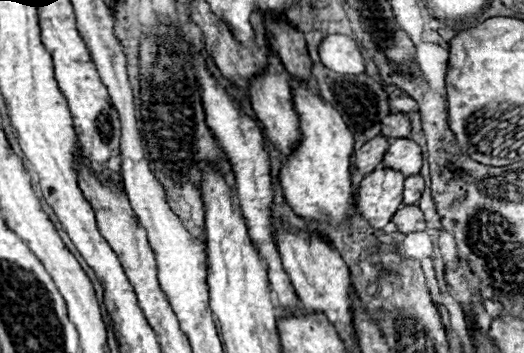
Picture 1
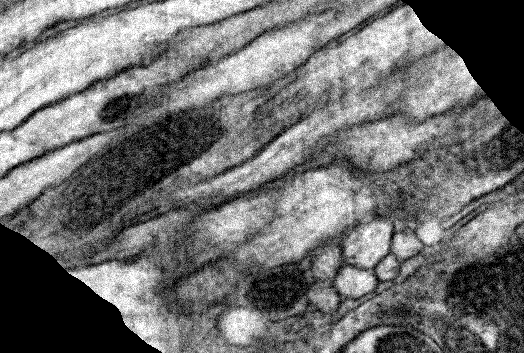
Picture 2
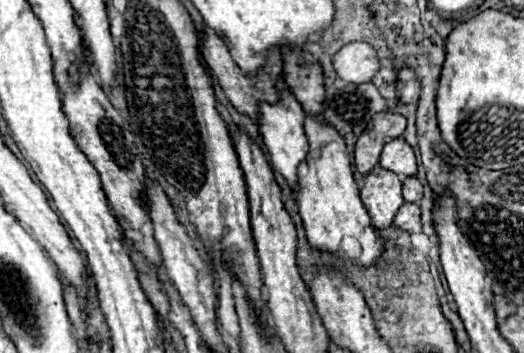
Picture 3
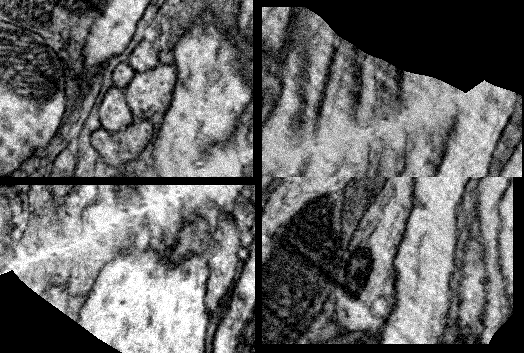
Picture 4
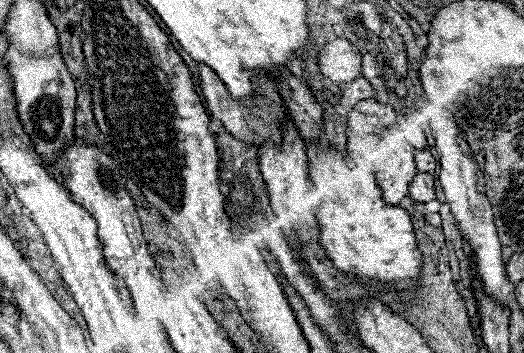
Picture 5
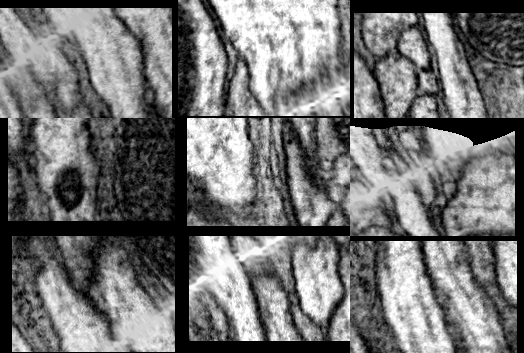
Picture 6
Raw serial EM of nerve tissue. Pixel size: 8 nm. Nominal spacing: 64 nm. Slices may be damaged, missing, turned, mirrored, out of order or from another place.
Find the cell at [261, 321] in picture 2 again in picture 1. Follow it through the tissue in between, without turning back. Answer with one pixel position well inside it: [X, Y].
[338, 53]

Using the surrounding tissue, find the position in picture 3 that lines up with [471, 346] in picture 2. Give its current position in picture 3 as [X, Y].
[521, 192]

